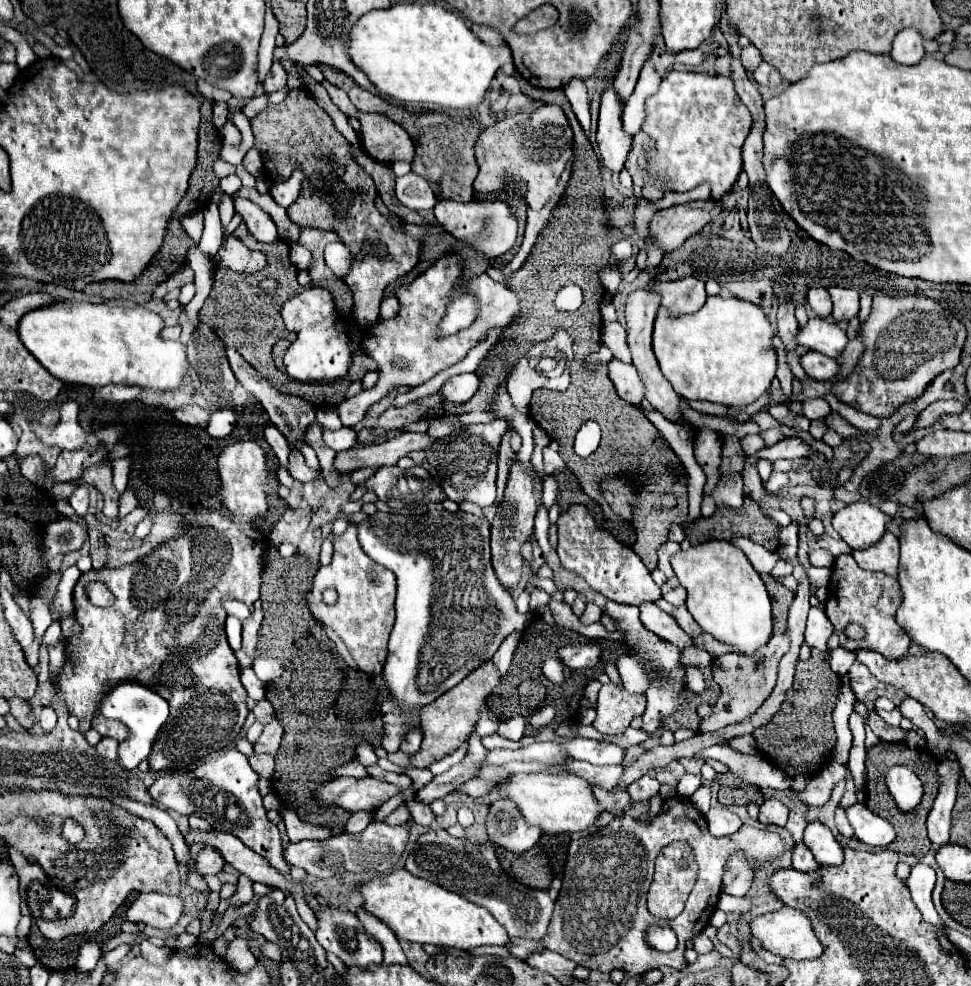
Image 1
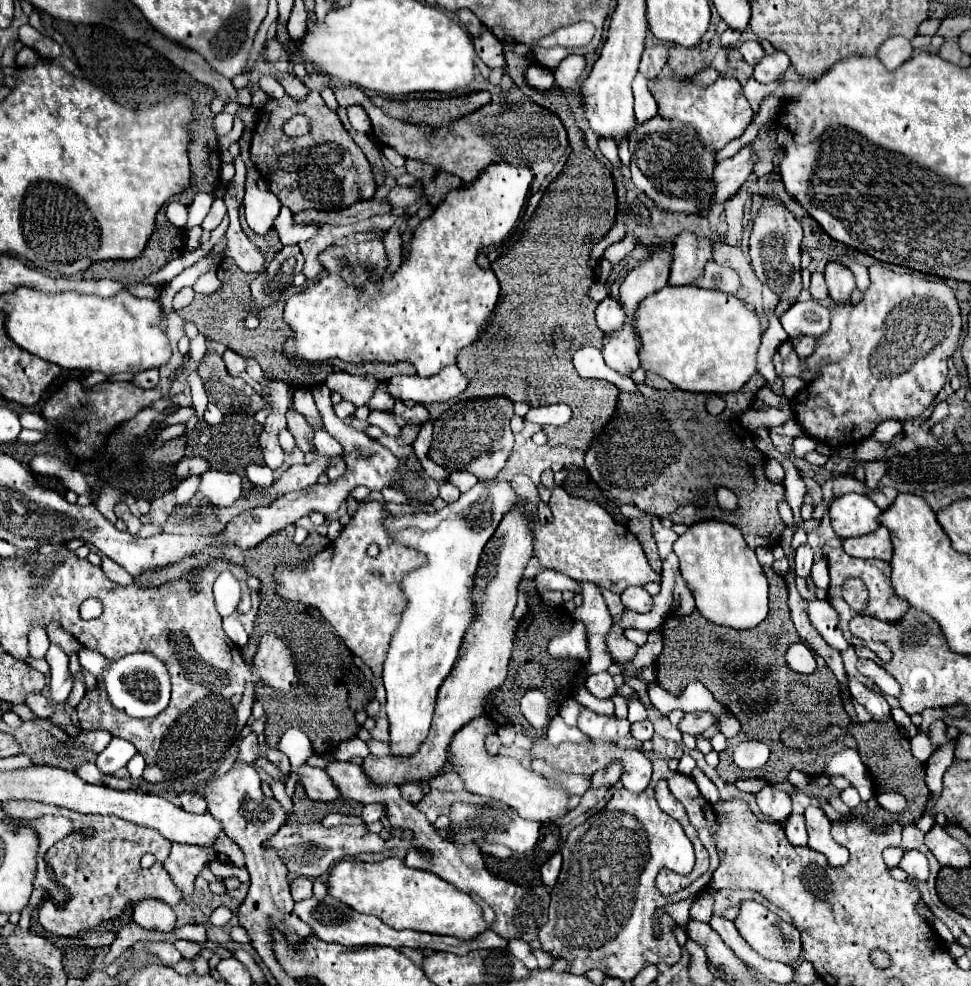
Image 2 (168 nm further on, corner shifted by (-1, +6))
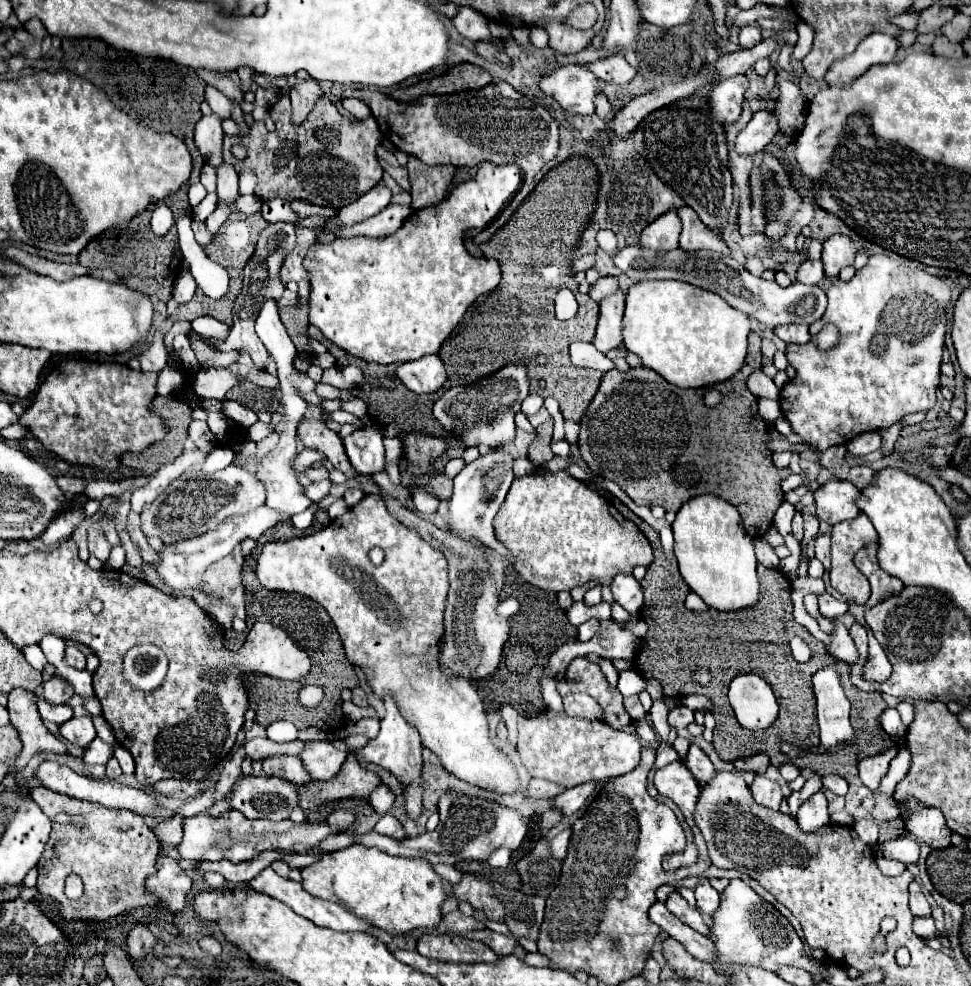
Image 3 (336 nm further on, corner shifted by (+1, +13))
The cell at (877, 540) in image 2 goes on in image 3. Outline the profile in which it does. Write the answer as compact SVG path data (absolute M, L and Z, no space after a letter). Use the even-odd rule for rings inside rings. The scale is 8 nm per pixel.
M858 514L854 520L846 520L842 524L834 524L832 528L832 570L830 570L830 580L832 588L838 590L848 602L864 604L864 600L870 598L870 584L868 579L854 566L854 554L868 546L870 542L876 542L878 534L866 514Z

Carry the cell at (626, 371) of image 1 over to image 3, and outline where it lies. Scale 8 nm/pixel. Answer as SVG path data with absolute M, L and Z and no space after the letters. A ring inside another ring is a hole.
M622 290L600 300L600 318L594 338L594 346L600 352L608 352L612 348L622 346L622 318L624 318Z

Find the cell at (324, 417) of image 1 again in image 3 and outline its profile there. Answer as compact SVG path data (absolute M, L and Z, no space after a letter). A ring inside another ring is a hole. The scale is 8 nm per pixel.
M332 366L332 368L324 370L322 382L330 384L330 386L336 386L340 390L346 390L346 388L366 384L366 378L364 378L362 370L356 368L356 366Z

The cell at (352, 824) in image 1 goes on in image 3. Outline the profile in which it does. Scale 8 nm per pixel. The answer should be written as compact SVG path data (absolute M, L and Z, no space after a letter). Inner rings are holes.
M380 784L378 788L374 788L374 792L370 794L370 804L378 814L386 814L394 802L394 794L390 792L390 788L386 788L386 784Z

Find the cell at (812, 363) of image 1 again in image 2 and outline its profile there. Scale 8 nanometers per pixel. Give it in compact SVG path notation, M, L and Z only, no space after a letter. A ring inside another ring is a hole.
M802 335L802 337L792 339L792 345L794 345L796 355L798 355L802 361L806 361L806 359L814 353L814 349L816 349L816 339L814 339L814 337L808 337L808 335Z

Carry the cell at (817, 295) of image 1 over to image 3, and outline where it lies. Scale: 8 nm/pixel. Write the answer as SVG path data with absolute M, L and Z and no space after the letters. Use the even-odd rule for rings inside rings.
M804 260L796 270L796 280L802 284L820 284L824 278L822 260Z

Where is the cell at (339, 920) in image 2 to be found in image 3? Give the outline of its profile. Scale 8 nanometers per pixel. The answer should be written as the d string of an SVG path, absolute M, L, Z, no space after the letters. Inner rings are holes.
M266 868L266 870L262 870L256 878L252 878L252 880L250 880L250 888L258 890L260 894L266 894L266 896L272 896L272 898L276 898L276 900L286 902L296 914L312 920L316 926L324 926L324 928L332 928L332 930L342 930L342 932L354 932L354 930L368 932L368 930L370 930L370 926L366 924L366 920L360 920L358 916L354 916L352 912L348 912L344 906L340 906L340 904L330 904L328 900L322 900L322 898L316 898L316 896L304 892L298 882L278 876L272 868Z

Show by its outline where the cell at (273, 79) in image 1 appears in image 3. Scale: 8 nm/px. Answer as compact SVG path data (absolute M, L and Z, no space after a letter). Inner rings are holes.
M308 78L302 82L296 82L290 88L290 98L292 98L292 110L294 110L294 124L302 124L306 120L306 116L310 114L310 110L314 108L316 100L322 96L322 88L316 80Z

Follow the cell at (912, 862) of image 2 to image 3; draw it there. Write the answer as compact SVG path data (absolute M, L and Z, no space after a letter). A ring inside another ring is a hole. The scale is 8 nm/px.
M900 836L896 840L880 842L880 850L886 858L892 858L892 860L898 860L904 864L916 864L918 854L920 854L920 846L914 840L904 838L904 836Z

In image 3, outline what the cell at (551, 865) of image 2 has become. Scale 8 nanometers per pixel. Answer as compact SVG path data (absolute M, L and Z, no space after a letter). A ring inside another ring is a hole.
M562 830L554 840L550 840L550 854L556 856L558 860L564 860L568 844L570 844L570 836L572 836L570 830Z

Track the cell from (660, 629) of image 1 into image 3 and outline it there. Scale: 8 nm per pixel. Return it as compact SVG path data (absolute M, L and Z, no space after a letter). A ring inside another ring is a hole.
M618 572L618 576L614 576L612 584L610 584L610 590L612 590L612 596L614 600L626 608L632 616L638 616L640 608L642 608L642 586L640 582L632 576L632 574L622 574Z

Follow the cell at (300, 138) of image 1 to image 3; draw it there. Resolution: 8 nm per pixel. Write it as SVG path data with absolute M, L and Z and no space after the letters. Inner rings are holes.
M284 94L270 112L274 128L268 128L264 122L254 122L246 136L224 136L224 162L232 164L238 174L252 170L258 176L254 196L260 200L282 198L286 202L302 198L316 206L342 208L382 180L382 168L374 152L382 134L372 116L366 120L348 120L326 96L316 102L300 126L292 122L290 112L290 96ZM234 142L246 146L248 158L244 162L232 156L230 146Z

